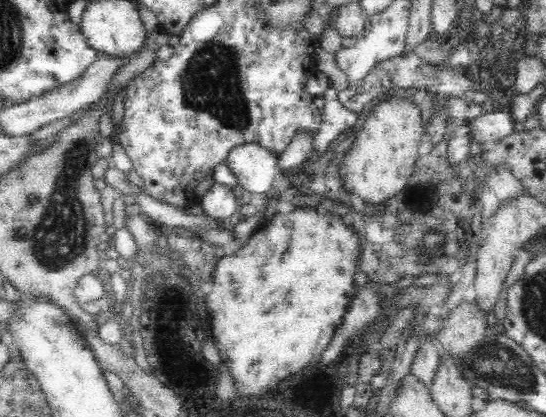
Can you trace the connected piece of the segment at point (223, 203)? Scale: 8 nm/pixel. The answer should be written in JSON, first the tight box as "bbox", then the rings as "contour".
{"bbox":[199,181,236,220],"contour":[[[214,181],[210,189],[201,192],[199,203],[204,213],[220,220],[229,220],[236,211],[236,198],[232,187]]]}

